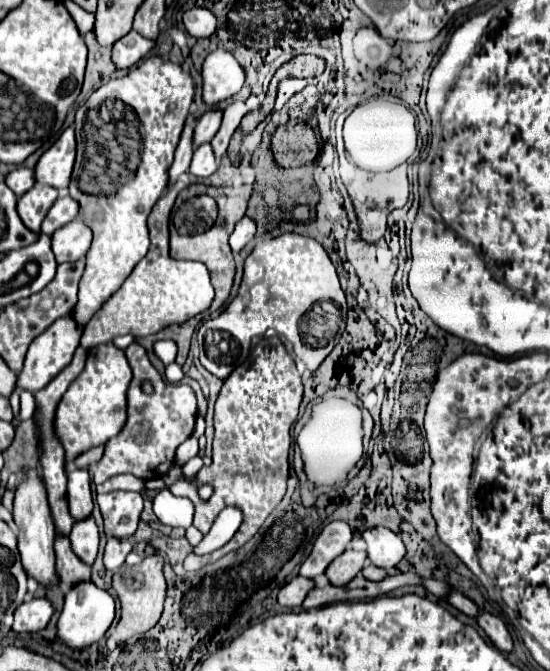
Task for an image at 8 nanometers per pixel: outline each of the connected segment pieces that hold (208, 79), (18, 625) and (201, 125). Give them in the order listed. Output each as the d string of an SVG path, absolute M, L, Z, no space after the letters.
M218 49L206 57L202 77L204 77L202 99L210 109L218 107L220 101L226 101L228 97L236 95L244 85L244 69L224 49Z
M32 599L22 603L14 611L14 631L16 633L36 633L44 629L52 617L54 609L48 599Z
M206 111L194 127L192 145L200 147L204 143L210 143L212 137L216 135L216 131L220 129L220 119L222 119L222 111Z

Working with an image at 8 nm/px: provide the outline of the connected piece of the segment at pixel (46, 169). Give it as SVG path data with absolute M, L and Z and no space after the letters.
M68 127L60 139L40 157L34 173L36 181L56 189L68 189L72 169L76 159L76 139L74 129Z

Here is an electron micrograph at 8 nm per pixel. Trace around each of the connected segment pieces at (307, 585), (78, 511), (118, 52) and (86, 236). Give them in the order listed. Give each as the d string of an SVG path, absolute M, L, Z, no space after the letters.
M302 575L294 577L292 581L288 581L286 585L280 587L280 593L278 593L278 603L282 607L300 607L306 593L314 587L314 581L312 579L306 579Z
M70 471L68 473L68 505L76 521L90 517L92 513L92 493L88 471Z
M130 31L128 35L124 35L122 39L118 39L118 41L114 43L112 61L116 63L118 69L130 67L130 65L138 63L144 55L148 55L154 45L156 45L156 43L154 43L152 39L146 39L146 37L142 37L140 33Z
M74 219L72 223L60 227L52 235L52 251L56 255L56 263L82 259L90 249L90 243L92 231L80 219Z

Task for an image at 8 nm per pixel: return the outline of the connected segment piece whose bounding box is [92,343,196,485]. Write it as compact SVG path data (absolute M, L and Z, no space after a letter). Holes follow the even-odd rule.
M132 343L126 349L126 357L134 373L130 389L128 389L128 421L124 429L120 431L120 435L112 437L106 443L102 459L92 469L92 477L96 485L120 473L130 473L144 481L164 477L168 469L174 465L178 445L192 435L194 423L196 423L196 393L192 387L182 383L178 385L164 383L160 373L148 361L146 349L138 343ZM146 379L154 385L152 395L144 395L140 389L142 381Z

